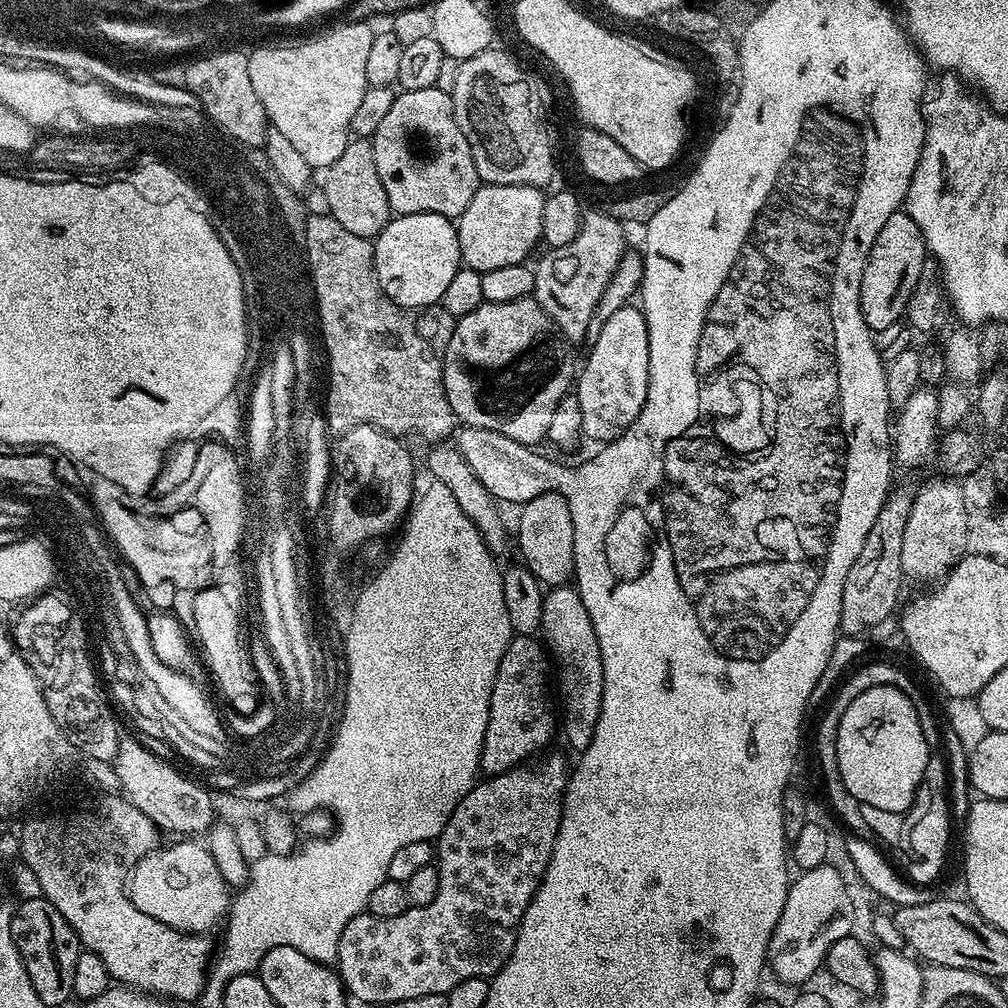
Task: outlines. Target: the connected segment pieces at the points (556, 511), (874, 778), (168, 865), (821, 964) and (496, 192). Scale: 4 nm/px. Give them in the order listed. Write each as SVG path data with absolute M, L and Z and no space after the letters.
M542 492L523 501L520 521L514 528L514 540L520 543L523 563L536 575L541 585L565 587L575 577L574 522L570 518L568 500L560 492Z
M872 684L870 690L862 690L847 707L838 724L836 735L836 770L842 774L842 782L850 795L861 805L878 806L878 810L901 812L914 802L922 778L926 774L926 762L930 745L926 742L922 717L912 712L914 699L895 684Z
M184 842L172 844L169 848L158 846L136 863L130 873L128 897L142 914L158 918L167 928L193 934L211 933L216 923L227 917L230 907L228 883L218 874L218 866L212 853L203 843Z
M825 862L820 864L816 868L809 868L799 873L800 877L793 879L788 885L788 897L786 898L786 906L782 906L782 918L778 918L778 926L774 930L772 935L772 941L768 943L768 958L770 961L770 972L773 972L778 979L784 984L804 984L816 971L825 967L828 951L830 946L834 946L834 942L838 942L838 938L846 938L853 935L854 929L852 928L856 924L856 908L852 905L852 896L848 893L848 884L844 881L844 876L836 868L831 868L831 863Z
M484 184L477 188L470 206L458 217L461 261L478 273L525 263L532 247L541 243L544 197L541 189L530 186Z

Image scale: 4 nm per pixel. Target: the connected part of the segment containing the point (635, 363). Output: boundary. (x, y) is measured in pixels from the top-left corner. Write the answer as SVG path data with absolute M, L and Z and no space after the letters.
M629 306L606 318L602 334L591 341L592 353L588 365L581 367L574 384L575 395L582 398L584 405L583 435L599 442L611 442L638 418L648 393L648 327L644 313L639 307Z

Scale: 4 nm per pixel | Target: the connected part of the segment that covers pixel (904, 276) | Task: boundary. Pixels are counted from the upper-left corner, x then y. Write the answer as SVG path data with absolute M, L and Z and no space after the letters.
M904 210L890 214L882 230L878 230L874 246L870 246L860 283L862 318L873 333L877 334L888 326L901 323L907 302L917 291L916 283L924 272L924 260L926 261L926 249L922 230L918 230L918 222L914 222L914 218L910 218Z

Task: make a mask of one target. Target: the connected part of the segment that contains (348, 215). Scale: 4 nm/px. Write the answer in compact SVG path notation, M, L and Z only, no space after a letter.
M349 139L342 158L323 169L322 176L322 187L330 206L329 215L342 225L342 230L350 230L350 234L358 234L358 238L372 240L393 219L390 198L386 198L386 186L382 186L382 178L378 178L371 139Z

